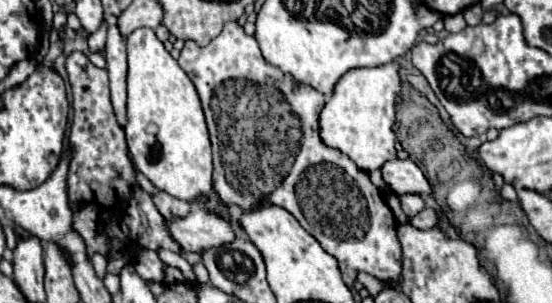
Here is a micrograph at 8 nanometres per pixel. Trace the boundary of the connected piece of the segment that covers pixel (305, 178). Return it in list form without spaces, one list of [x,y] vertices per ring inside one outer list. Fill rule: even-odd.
[[[235,21],[227,23],[221,35],[207,47],[197,47],[193,41],[187,41],[181,51],[179,65],[193,81],[203,103],[213,145],[213,181],[219,197],[227,205],[239,205],[241,209],[255,207],[257,197],[259,203],[271,203],[287,209],[301,227],[319,241],[323,251],[337,259],[347,287],[353,287],[357,281],[357,271],[365,271],[379,281],[389,283],[389,287],[397,287],[401,281],[401,245],[397,243],[395,233],[397,221],[367,173],[361,171],[347,155],[341,155],[341,151],[333,151],[321,143],[321,137],[317,135],[317,115],[325,105],[325,97],[309,85],[299,85],[289,73],[265,63],[255,37],[245,35]]]

